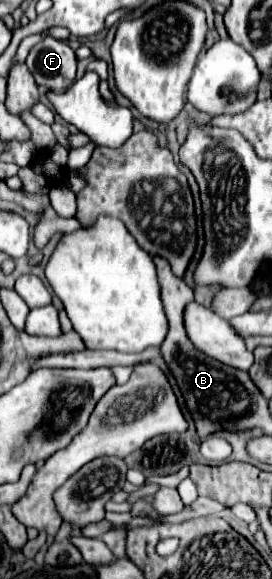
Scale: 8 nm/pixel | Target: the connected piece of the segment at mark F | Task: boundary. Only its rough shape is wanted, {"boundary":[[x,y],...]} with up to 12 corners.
{"boundary":[[48,36],[32,46],[26,66],[40,86],[74,82],[76,54]]}

